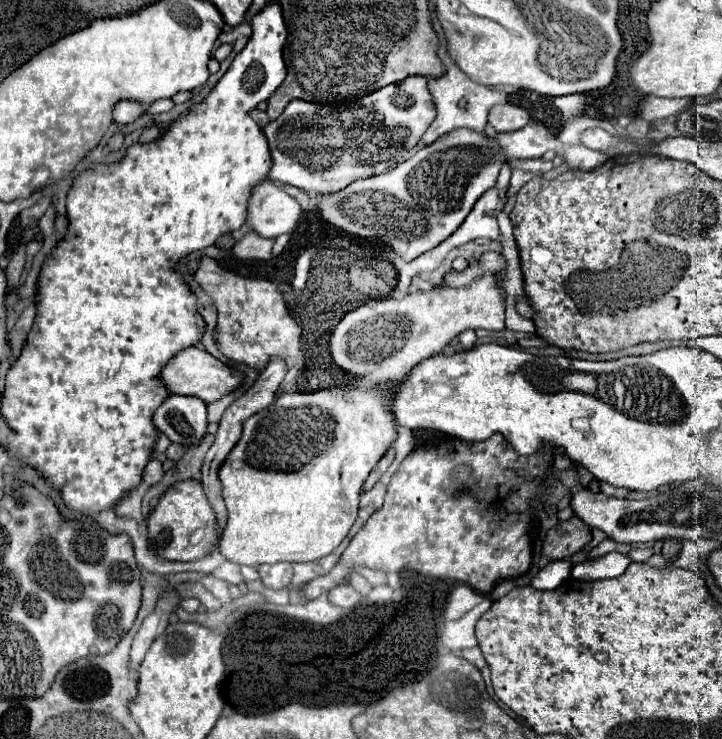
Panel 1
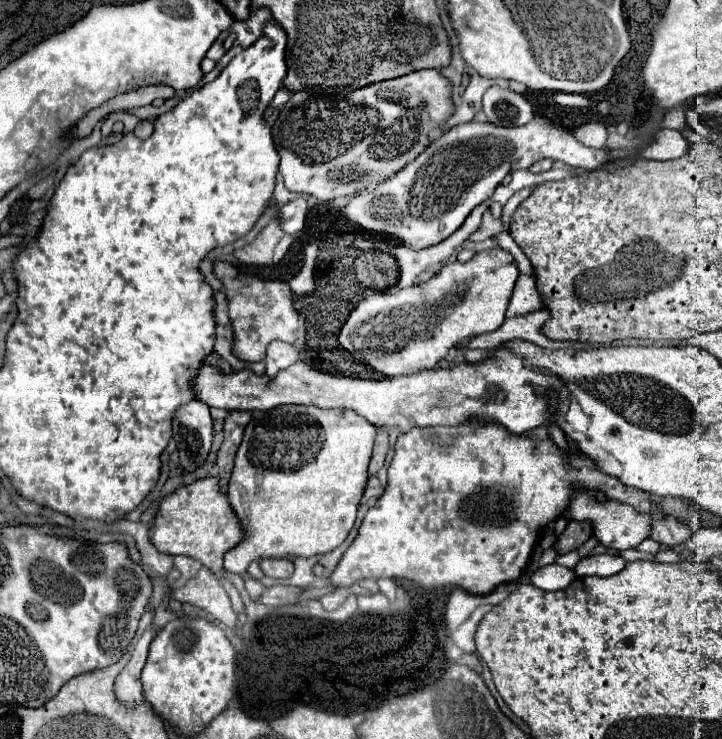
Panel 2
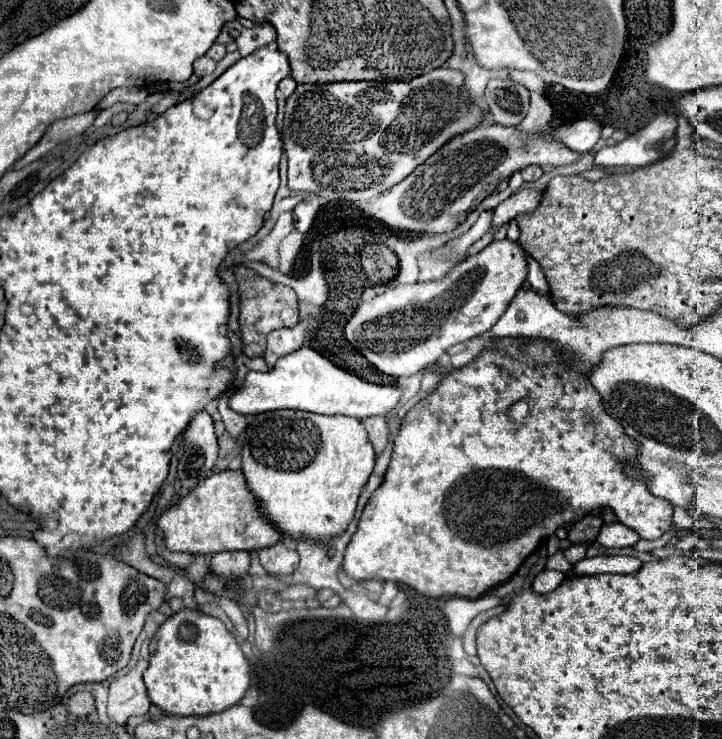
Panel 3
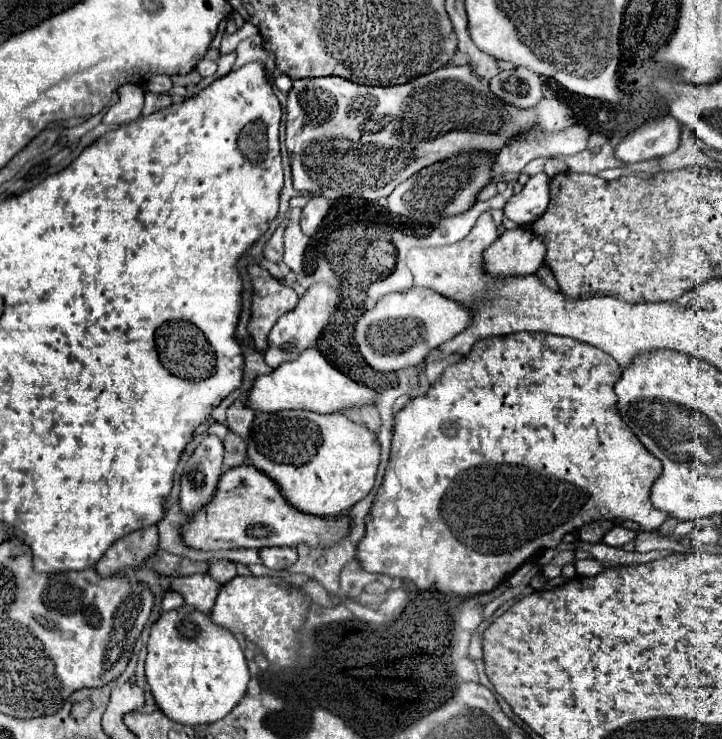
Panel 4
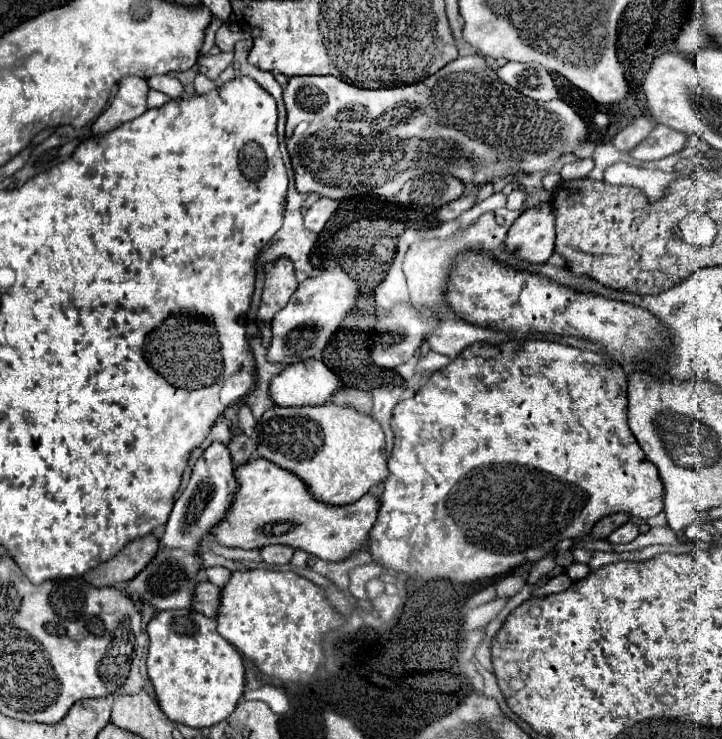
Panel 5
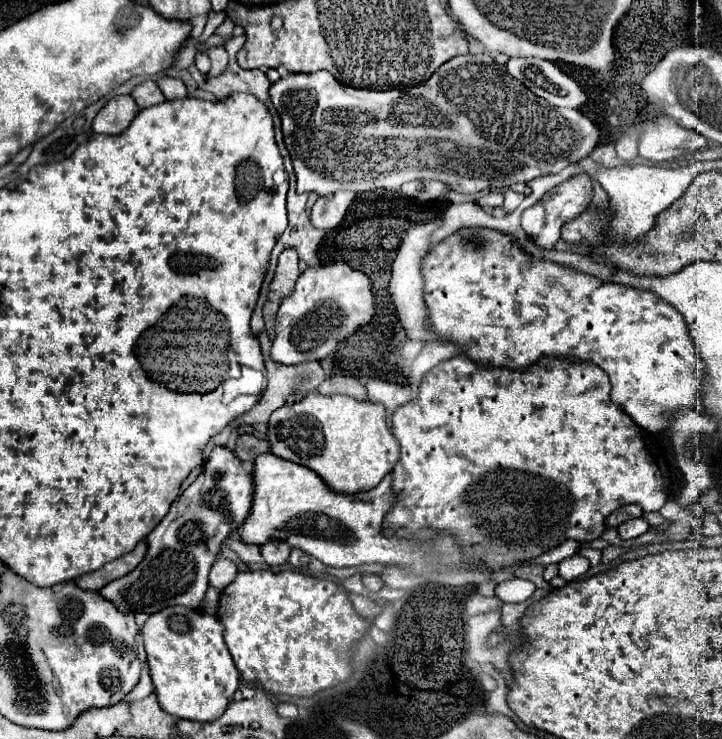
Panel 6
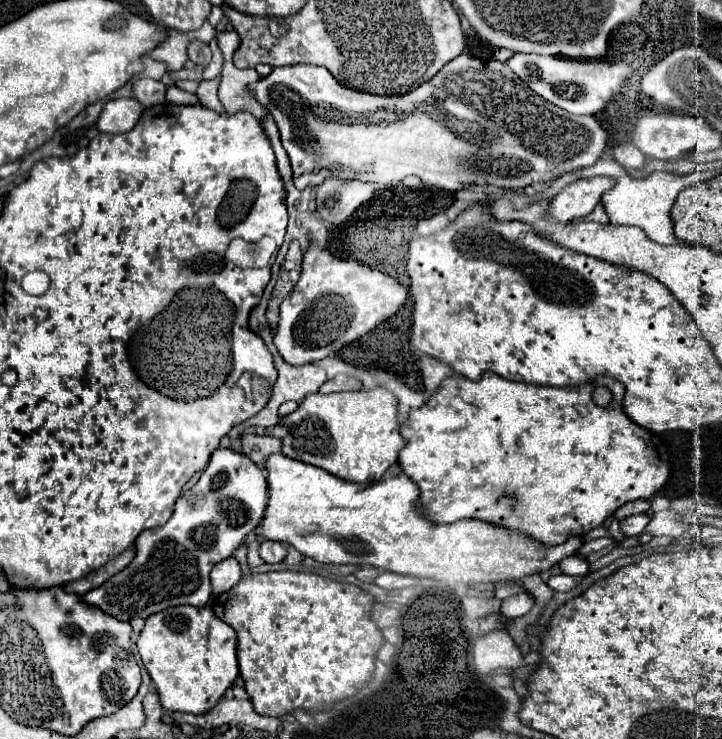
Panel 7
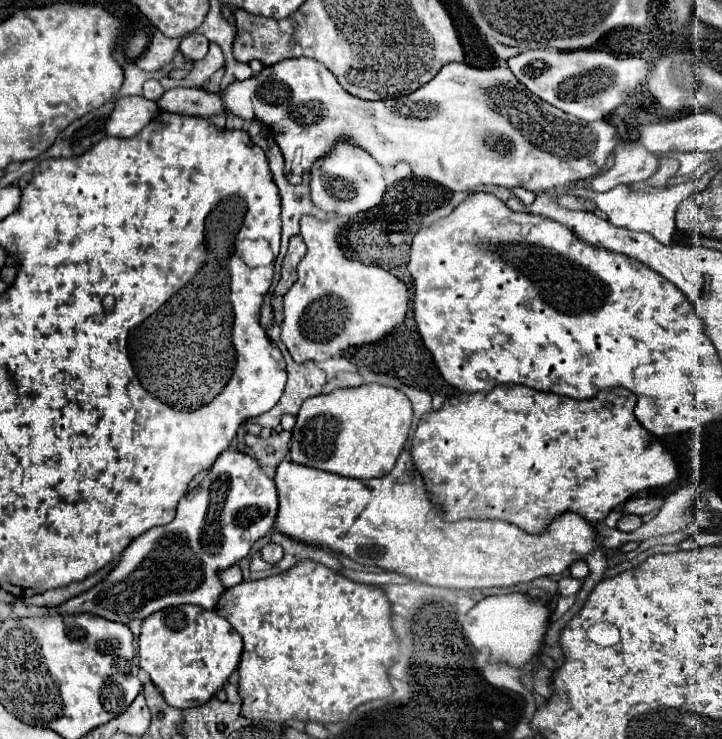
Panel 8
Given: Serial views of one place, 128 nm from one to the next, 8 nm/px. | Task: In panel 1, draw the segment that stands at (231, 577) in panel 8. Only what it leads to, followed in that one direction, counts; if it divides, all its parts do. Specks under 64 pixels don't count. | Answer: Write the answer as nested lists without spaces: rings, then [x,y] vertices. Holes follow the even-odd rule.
[[[486,252],[482,254],[480,264],[468,266],[464,272],[448,272],[444,278],[444,284],[440,288],[434,288],[430,292],[414,292],[404,296],[402,300],[396,298],[382,298],[382,300],[368,300],[366,304],[358,306],[356,310],[348,312],[340,324],[332,330],[330,334],[330,342],[328,342],[328,350],[330,356],[334,360],[334,364],[338,368],[344,370],[344,374],[356,378],[356,382],[352,384],[354,388],[324,388],[324,390],[316,390],[316,392],[300,392],[300,394],[280,394],[274,398],[274,402],[260,410],[258,414],[250,416],[244,426],[242,426],[242,438],[238,440],[238,444],[232,448],[232,452],[226,456],[226,460],[220,464],[218,468],[218,478],[222,482],[222,498],[226,502],[228,508],[228,522],[224,528],[224,534],[220,538],[218,550],[236,564],[248,564],[248,566],[260,566],[260,564],[276,564],[276,562],[314,562],[318,558],[328,556],[332,550],[336,550],[340,546],[340,542],[346,538],[348,530],[352,528],[356,514],[358,514],[358,498],[360,498],[360,490],[364,480],[368,478],[370,470],[376,466],[376,462],[388,452],[388,448],[392,446],[392,442],[396,440],[398,432],[396,432],[396,420],[392,414],[392,392],[394,388],[404,382],[408,378],[408,372],[420,364],[422,360],[440,354],[442,346],[446,346],[450,340],[458,338],[460,332],[472,328],[484,328],[484,330],[504,330],[504,290],[498,286],[498,272],[504,268],[504,258],[502,254],[496,252]]]

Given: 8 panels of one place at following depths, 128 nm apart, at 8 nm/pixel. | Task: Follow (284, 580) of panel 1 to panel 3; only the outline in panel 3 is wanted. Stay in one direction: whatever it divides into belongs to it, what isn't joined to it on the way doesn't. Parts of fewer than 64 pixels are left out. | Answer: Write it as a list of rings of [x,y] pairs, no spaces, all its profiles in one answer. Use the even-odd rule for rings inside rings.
[[[286,542],[258,550],[260,564],[272,576],[288,576],[298,568],[298,554]]]

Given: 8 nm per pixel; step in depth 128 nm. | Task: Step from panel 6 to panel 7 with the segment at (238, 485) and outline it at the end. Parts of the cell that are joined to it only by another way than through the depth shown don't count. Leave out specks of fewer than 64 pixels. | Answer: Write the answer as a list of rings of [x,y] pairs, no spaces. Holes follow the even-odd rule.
[[[230,448],[214,450],[200,480],[176,500],[170,520],[138,536],[132,564],[100,588],[84,594],[82,600],[118,620],[130,620],[132,616],[148,618],[168,606],[180,604],[206,606],[212,594],[212,566],[230,558],[244,538],[254,532],[264,516],[266,504],[268,484],[264,472],[244,454]]]

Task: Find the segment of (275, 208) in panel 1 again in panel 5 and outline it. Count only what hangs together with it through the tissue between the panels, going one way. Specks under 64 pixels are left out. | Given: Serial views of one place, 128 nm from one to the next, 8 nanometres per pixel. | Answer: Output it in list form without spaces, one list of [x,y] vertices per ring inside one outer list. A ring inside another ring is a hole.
[[[320,198],[316,200],[310,210],[306,212],[304,216],[304,226],[310,230],[310,232],[320,232],[324,228],[324,224],[330,220],[330,216],[336,212],[338,208],[338,202],[332,200],[332,198]]]

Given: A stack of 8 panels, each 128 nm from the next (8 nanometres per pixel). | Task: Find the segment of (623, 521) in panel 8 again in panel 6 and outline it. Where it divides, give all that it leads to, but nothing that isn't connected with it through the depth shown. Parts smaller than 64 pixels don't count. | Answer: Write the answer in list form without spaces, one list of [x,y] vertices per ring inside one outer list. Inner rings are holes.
[[[632,518],[632,520],[618,526],[618,536],[622,540],[630,540],[630,538],[636,538],[636,536],[648,532],[648,528],[650,526],[648,526],[648,522],[644,518]]]

